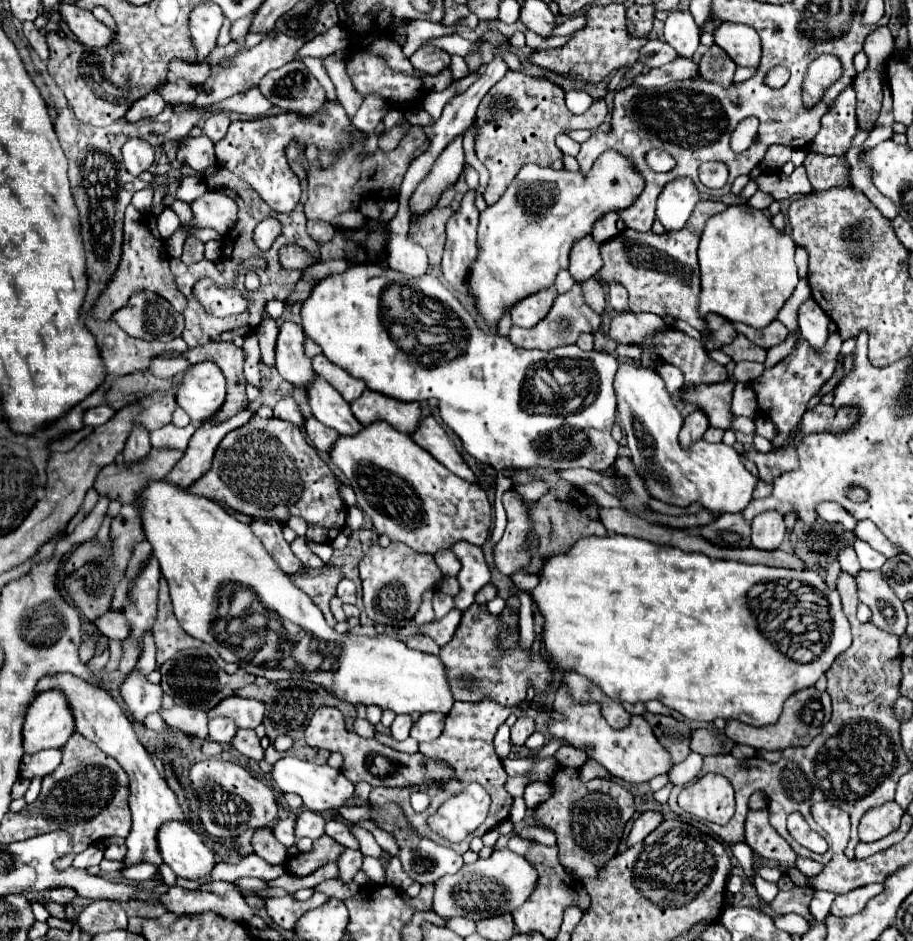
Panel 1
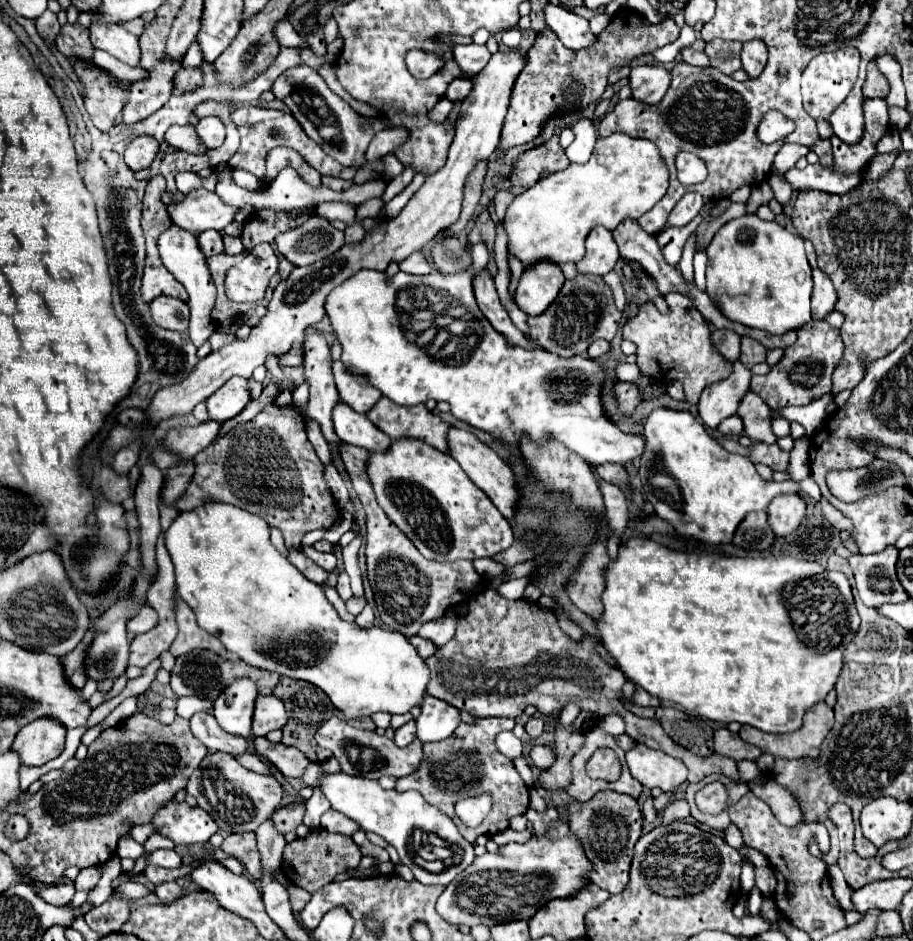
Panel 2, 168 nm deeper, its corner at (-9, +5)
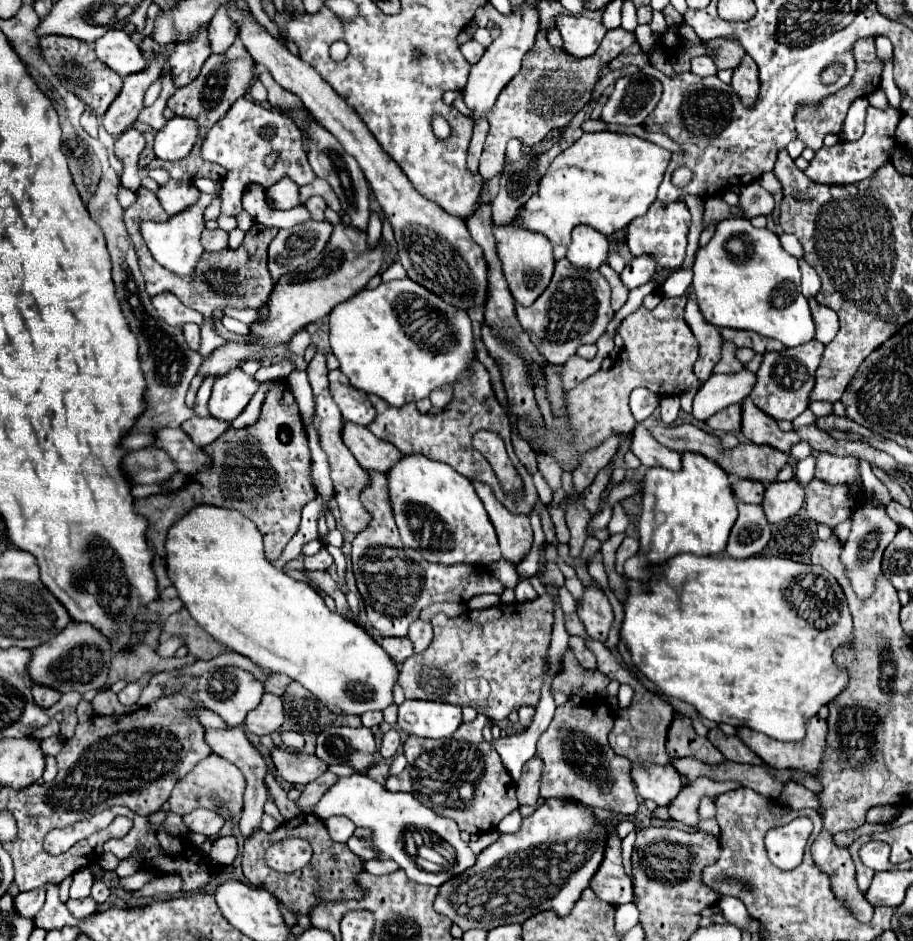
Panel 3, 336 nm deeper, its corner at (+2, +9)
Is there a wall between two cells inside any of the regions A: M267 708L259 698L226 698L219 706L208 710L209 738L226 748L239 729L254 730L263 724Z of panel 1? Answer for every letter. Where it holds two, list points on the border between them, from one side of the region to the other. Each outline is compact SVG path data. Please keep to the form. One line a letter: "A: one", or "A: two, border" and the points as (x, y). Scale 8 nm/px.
A: two, border (209, 718), (215, 715), (225, 715), (231, 718), (238, 727)

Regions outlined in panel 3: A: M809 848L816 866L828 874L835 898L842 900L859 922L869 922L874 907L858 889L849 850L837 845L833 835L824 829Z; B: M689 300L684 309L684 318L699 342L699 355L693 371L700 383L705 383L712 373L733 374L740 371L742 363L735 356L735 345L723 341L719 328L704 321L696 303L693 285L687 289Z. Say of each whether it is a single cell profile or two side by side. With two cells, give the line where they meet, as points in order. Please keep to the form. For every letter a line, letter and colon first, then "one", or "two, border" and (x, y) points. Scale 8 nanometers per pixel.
A: one
B: two, border (723, 341), (720, 357), (712, 368), (713, 372)

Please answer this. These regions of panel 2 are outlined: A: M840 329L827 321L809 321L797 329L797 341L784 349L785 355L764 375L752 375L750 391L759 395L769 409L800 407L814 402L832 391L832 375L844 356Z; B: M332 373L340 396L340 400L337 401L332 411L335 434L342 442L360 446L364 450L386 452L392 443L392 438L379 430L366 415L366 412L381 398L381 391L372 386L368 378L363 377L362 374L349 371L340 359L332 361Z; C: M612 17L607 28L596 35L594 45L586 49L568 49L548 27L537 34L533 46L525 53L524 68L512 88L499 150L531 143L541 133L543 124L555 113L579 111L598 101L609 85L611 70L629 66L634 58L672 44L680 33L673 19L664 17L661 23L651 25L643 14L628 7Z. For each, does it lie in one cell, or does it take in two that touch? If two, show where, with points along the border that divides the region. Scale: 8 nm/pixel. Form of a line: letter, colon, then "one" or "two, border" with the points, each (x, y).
A: one
B: two, border (340, 399), (353, 409), (365, 413)
C: one

